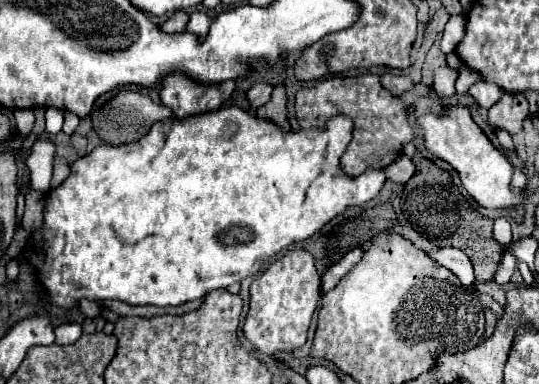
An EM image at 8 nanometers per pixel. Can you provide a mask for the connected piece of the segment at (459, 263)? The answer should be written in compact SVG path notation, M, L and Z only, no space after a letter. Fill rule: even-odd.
M442 247L442 249L428 249L424 251L432 261L438 261L438 265L444 265L450 269L464 285L474 287L474 269L468 261L468 257L458 247Z

